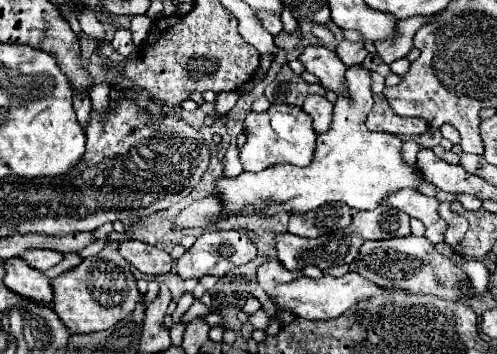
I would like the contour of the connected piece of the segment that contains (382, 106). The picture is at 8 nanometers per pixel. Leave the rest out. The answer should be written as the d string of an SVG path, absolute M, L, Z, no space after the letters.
M382 94L374 96L374 108L368 114L368 128L374 128L376 132L390 132L390 134L408 134L408 136L420 136L428 130L428 124L422 118L400 118L396 116Z

